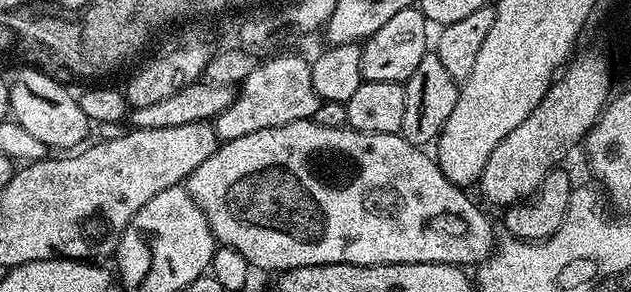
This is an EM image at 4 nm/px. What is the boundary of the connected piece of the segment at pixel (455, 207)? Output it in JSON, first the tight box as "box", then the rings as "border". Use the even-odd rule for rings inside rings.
{"box":[186,119,498,271],"border":[[[314,119],[295,121],[223,142],[188,176],[186,188],[206,215],[217,242],[238,251],[256,271],[334,263],[479,266],[492,256],[498,241],[492,234],[492,221],[424,152],[400,133],[363,133],[351,127],[322,127]]]}

